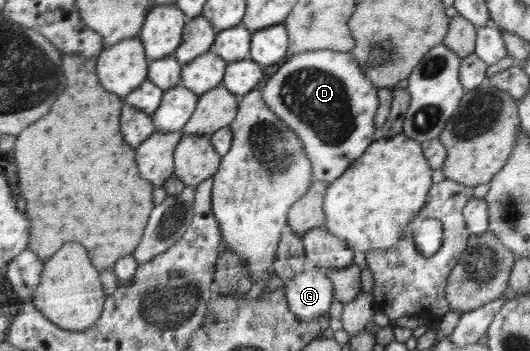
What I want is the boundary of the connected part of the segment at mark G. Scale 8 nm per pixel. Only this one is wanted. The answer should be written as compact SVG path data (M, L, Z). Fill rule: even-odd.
M323 268L303 271L285 285L289 307L301 321L313 322L330 311L334 301L334 284Z

